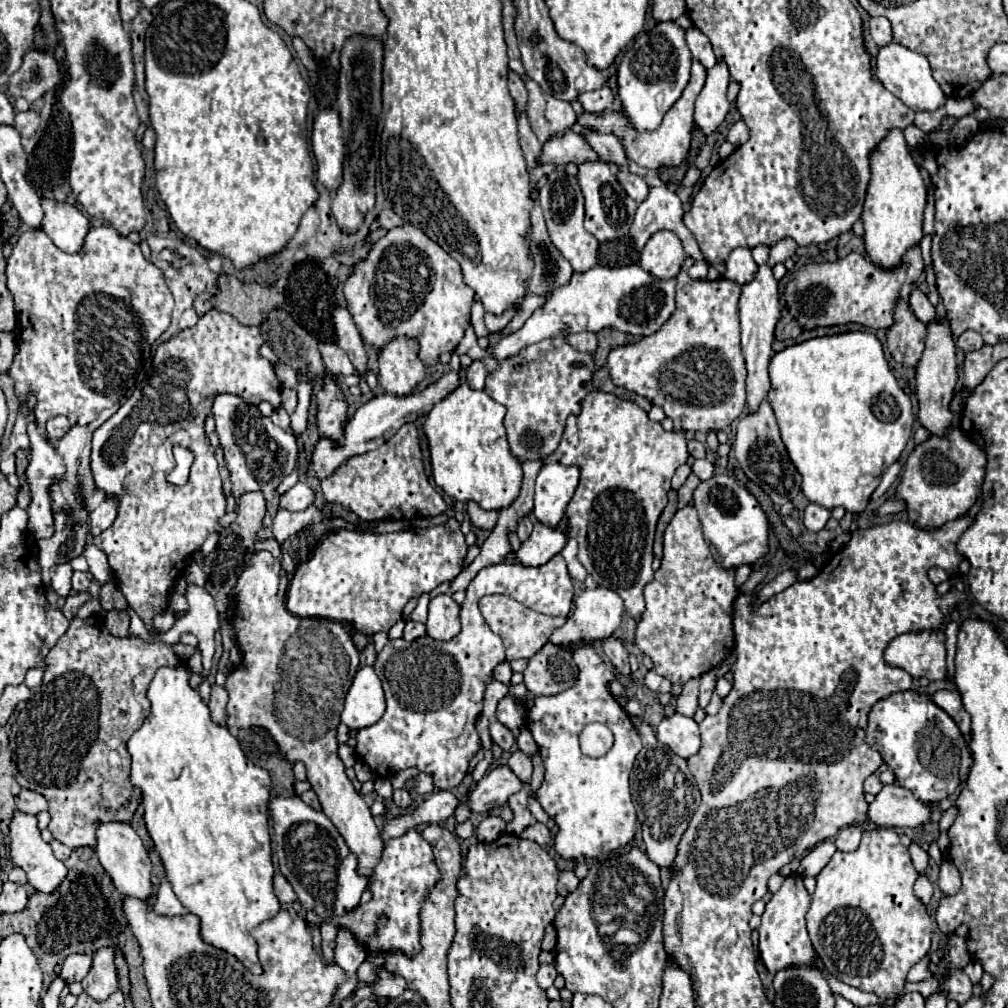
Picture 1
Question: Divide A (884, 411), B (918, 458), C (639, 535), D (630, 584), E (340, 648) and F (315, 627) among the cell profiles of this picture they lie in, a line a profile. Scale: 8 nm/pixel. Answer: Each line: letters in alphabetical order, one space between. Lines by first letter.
A
B
C D
E F

